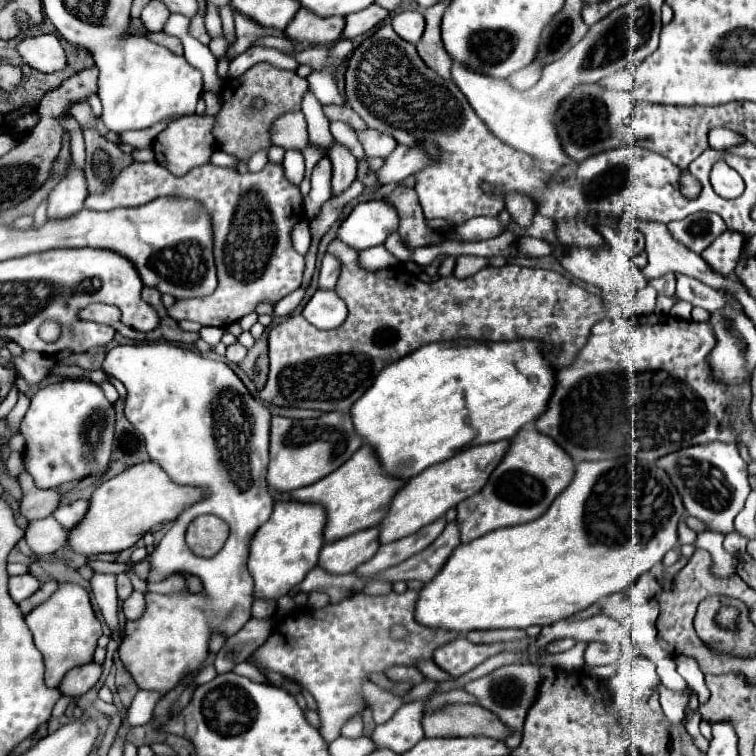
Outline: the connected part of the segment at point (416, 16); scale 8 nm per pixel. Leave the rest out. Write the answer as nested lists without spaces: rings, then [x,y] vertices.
[[[402,10],[392,16],[394,32],[410,44],[416,44],[424,34],[424,16],[420,10]]]

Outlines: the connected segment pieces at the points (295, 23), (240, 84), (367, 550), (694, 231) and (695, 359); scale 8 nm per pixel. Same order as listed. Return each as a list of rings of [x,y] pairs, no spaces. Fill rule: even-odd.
[[[300,8],[296,16],[286,26],[284,34],[292,42],[310,42],[310,44],[332,44],[340,40],[344,28],[344,18],[330,16],[318,18],[306,8]]]
[[[258,62],[250,70],[246,70],[240,78],[226,80],[222,84],[222,110],[218,112],[218,120],[214,126],[214,138],[216,146],[228,154],[234,154],[238,160],[248,162],[250,156],[258,150],[270,150],[272,140],[270,140],[270,128],[274,120],[278,120],[286,112],[296,112],[302,106],[304,94],[310,90],[308,80],[300,78],[296,72],[276,68],[268,62]],[[256,96],[262,96],[266,100],[266,108],[262,110],[252,110],[252,100]],[[230,120],[234,124],[234,130],[230,130]]]
[[[378,528],[360,530],[338,542],[324,544],[320,550],[318,566],[330,574],[350,574],[362,562],[370,560],[378,550]]]
[[[706,212],[674,220],[668,224],[668,230],[674,234],[678,242],[688,246],[692,252],[700,254],[702,250],[706,250],[706,246],[710,246],[710,242],[714,242],[714,238],[724,234],[728,228],[718,214]]]
[[[642,314],[642,316],[632,316],[628,320],[628,336],[622,338],[622,342],[614,342],[614,336],[590,336],[586,346],[580,350],[576,362],[572,366],[566,366],[556,372],[556,386],[550,396],[550,404],[544,414],[540,414],[534,422],[538,432],[554,438],[572,458],[578,460],[598,460],[598,458],[618,458],[624,454],[632,454],[638,460],[648,460],[654,462],[656,458],[670,454],[674,450],[694,446],[694,444],[706,444],[706,442],[736,442],[736,436],[730,432],[730,428],[724,426],[724,408],[728,404],[740,404],[740,406],[750,406],[750,386],[742,386],[738,390],[726,390],[724,386],[718,386],[716,382],[708,380],[708,366],[706,366],[706,356],[714,348],[714,334],[710,330],[708,322],[694,322],[694,320],[682,320],[670,314]]]

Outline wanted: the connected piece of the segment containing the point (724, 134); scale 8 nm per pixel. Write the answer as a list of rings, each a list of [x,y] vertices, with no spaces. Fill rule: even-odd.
[[[714,128],[708,134],[708,142],[710,142],[712,148],[728,148],[728,146],[746,142],[746,138],[742,134],[738,134],[738,132],[726,130],[726,128]]]

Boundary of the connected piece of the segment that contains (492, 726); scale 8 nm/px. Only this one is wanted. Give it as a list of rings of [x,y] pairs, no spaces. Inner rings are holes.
[[[452,704],[422,718],[424,734],[434,736],[488,736],[504,742],[510,734],[510,728],[500,722],[496,714],[476,704]]]

